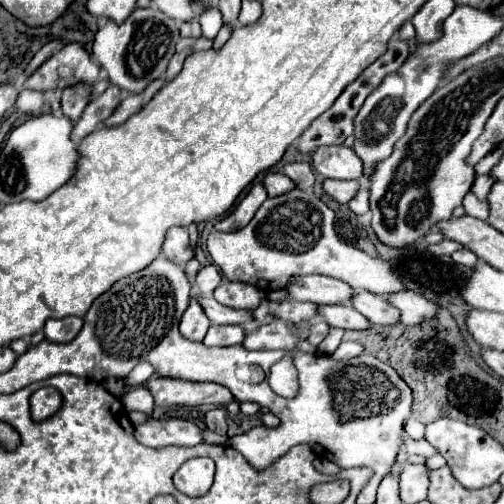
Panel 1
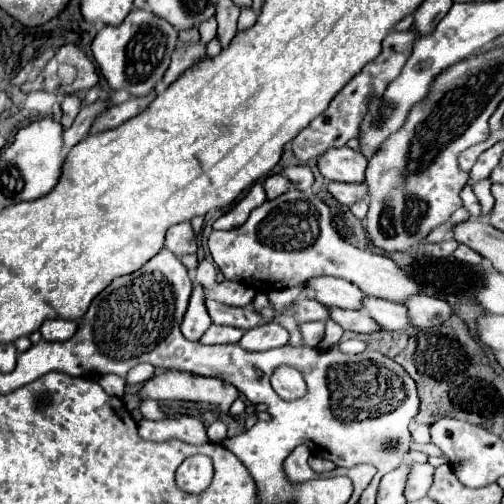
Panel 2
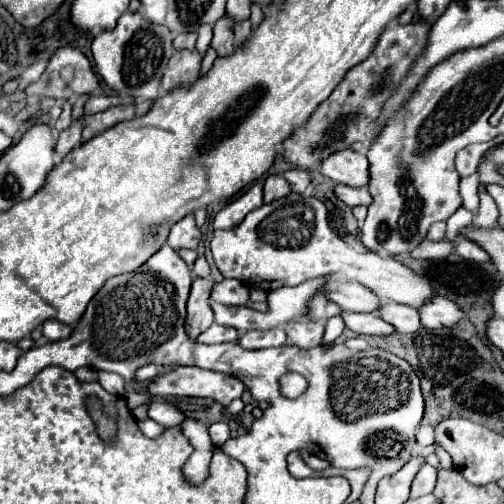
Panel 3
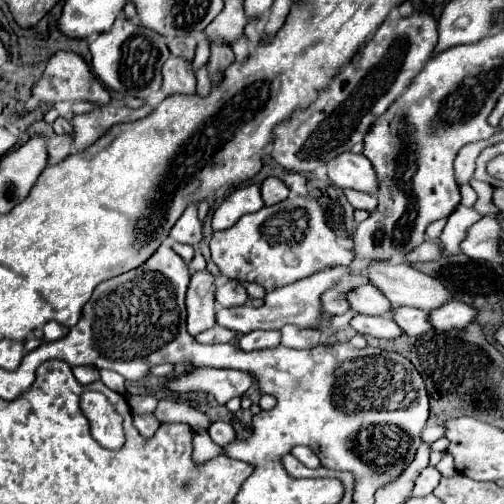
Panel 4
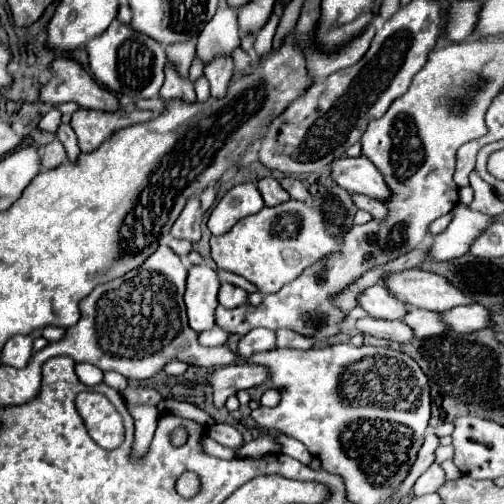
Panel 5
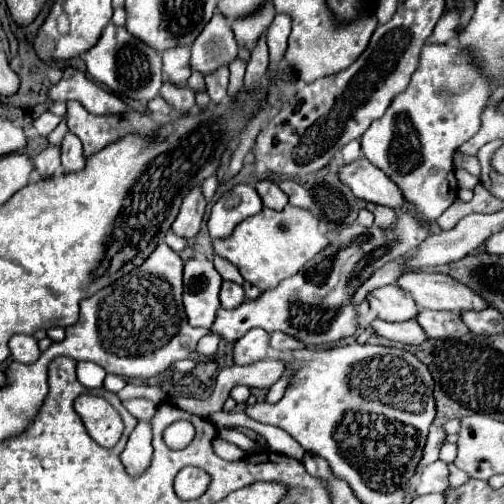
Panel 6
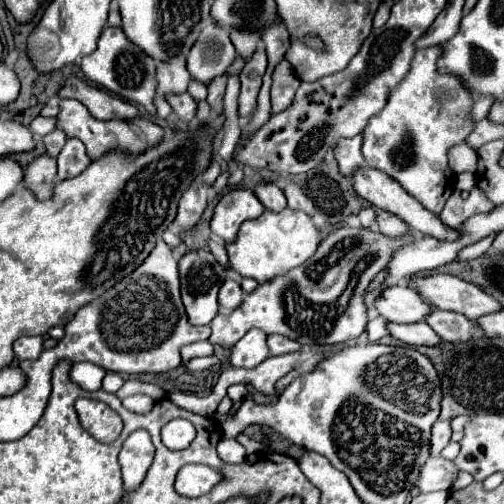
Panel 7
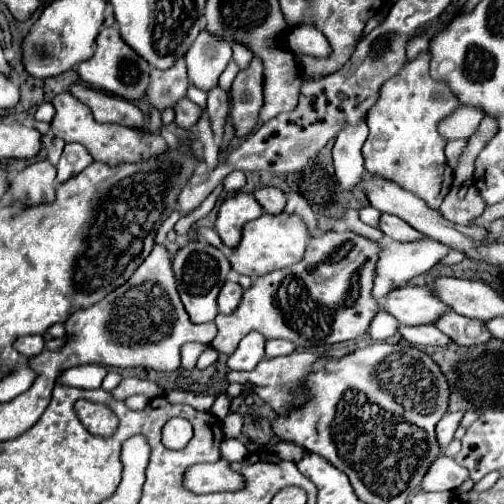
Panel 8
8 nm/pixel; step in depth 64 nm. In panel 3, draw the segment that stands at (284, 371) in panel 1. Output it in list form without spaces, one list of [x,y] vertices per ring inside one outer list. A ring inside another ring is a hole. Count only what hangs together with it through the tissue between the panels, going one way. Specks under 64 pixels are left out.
[[[286,374],[286,376],[282,376],[280,386],[282,386],[282,396],[286,396],[286,398],[298,398],[308,388],[304,376],[300,376],[300,374]]]

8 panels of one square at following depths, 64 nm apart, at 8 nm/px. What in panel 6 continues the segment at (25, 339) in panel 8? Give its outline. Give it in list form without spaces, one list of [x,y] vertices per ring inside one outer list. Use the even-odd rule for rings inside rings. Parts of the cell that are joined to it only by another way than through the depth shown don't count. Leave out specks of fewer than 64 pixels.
[[[16,334],[16,336],[12,336],[8,346],[10,346],[10,360],[18,362],[18,364],[32,364],[40,356],[38,342],[34,336]]]

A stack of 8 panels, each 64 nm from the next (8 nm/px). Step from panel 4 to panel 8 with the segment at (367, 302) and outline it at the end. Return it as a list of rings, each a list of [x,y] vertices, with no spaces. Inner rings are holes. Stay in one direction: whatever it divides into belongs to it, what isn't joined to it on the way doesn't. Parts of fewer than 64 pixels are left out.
[[[402,286],[386,294],[382,308],[392,314],[400,324],[418,326],[432,324],[440,312],[446,312],[444,304],[436,300],[428,286]]]

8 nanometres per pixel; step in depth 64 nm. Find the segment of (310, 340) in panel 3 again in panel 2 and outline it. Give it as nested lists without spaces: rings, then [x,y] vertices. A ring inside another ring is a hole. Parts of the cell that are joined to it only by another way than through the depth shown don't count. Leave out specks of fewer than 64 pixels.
[[[306,322],[300,324],[304,346],[318,346],[318,342],[324,338],[324,322]]]

